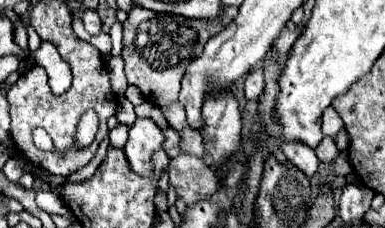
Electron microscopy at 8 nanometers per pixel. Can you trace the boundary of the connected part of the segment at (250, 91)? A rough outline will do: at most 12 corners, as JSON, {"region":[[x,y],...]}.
{"region":[[261,69],[245,77],[247,99],[257,101],[263,93],[265,79]]}

